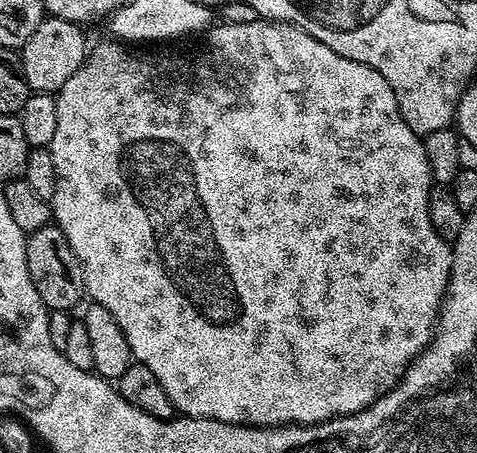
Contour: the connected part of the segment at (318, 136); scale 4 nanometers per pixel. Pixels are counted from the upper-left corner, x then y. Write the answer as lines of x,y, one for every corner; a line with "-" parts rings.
253,20
230,21
227,25
215,24
205,30
206,42
191,57
185,57
182,53
130,53
131,46
117,39
109,39
110,41
96,46
95,49
93,46
92,52
78,68
76,75
72,75
72,79
68,79
68,83
64,83
64,87
60,87
56,94
56,135
52,135
52,143
48,147
52,163
56,163
52,221
60,227
60,231
64,231
68,243
72,243
72,251
76,251
76,259
80,259
86,297
93,304
104,307
104,311
112,311
112,319
120,323
120,331
124,331
124,339
128,339
134,361
148,367
148,371
156,375
160,387
164,387
164,392
168,399
172,399
179,414
200,419
216,419
220,423
233,425
318,425
321,421
330,421
334,417
350,417
361,409
367,409
376,398
398,384
399,377
406,372
411,361
430,344
436,332
438,311
442,308
442,299
446,296
446,288
450,282
454,251
451,242
445,241
436,231
436,227
432,227
432,219
428,219
428,195
432,188
428,155
422,146
422,137
414,133
408,123
404,123
400,107
396,103
396,95
392,95
392,87
388,87
388,79
384,79
380,71
364,63
356,63
352,59
344,59
344,55
336,55
332,47
320,43
320,39
308,35
299,25
292,25
289,21

